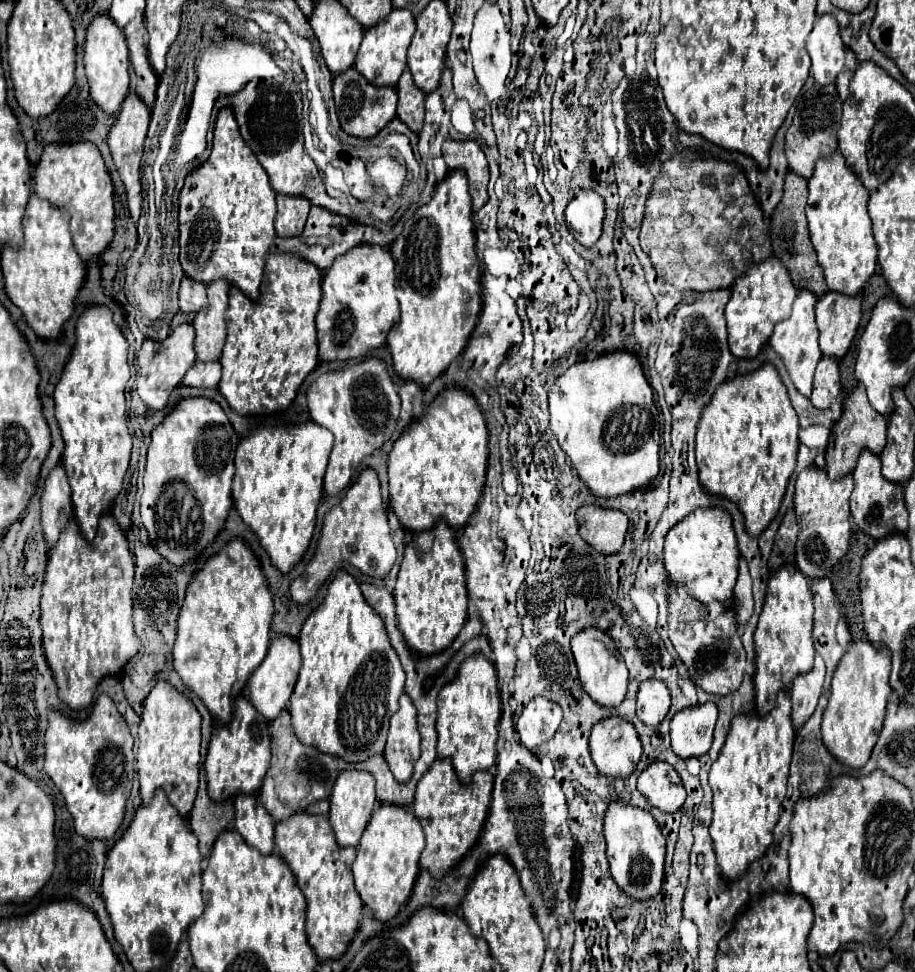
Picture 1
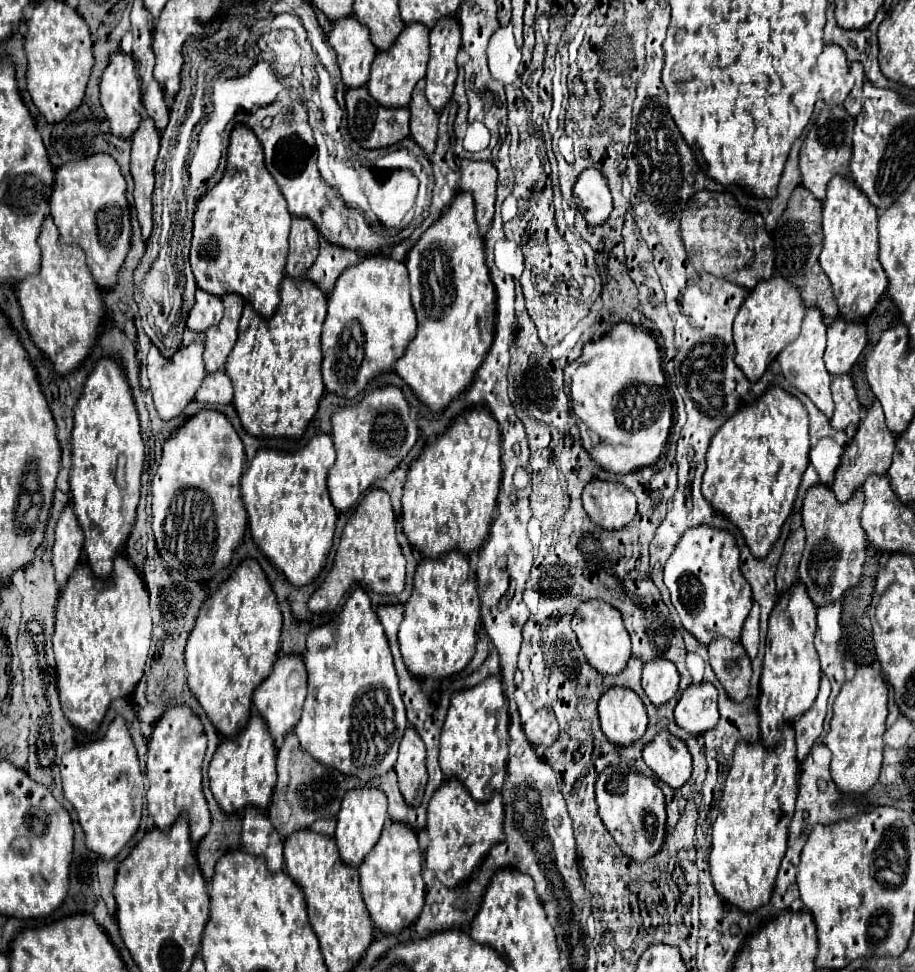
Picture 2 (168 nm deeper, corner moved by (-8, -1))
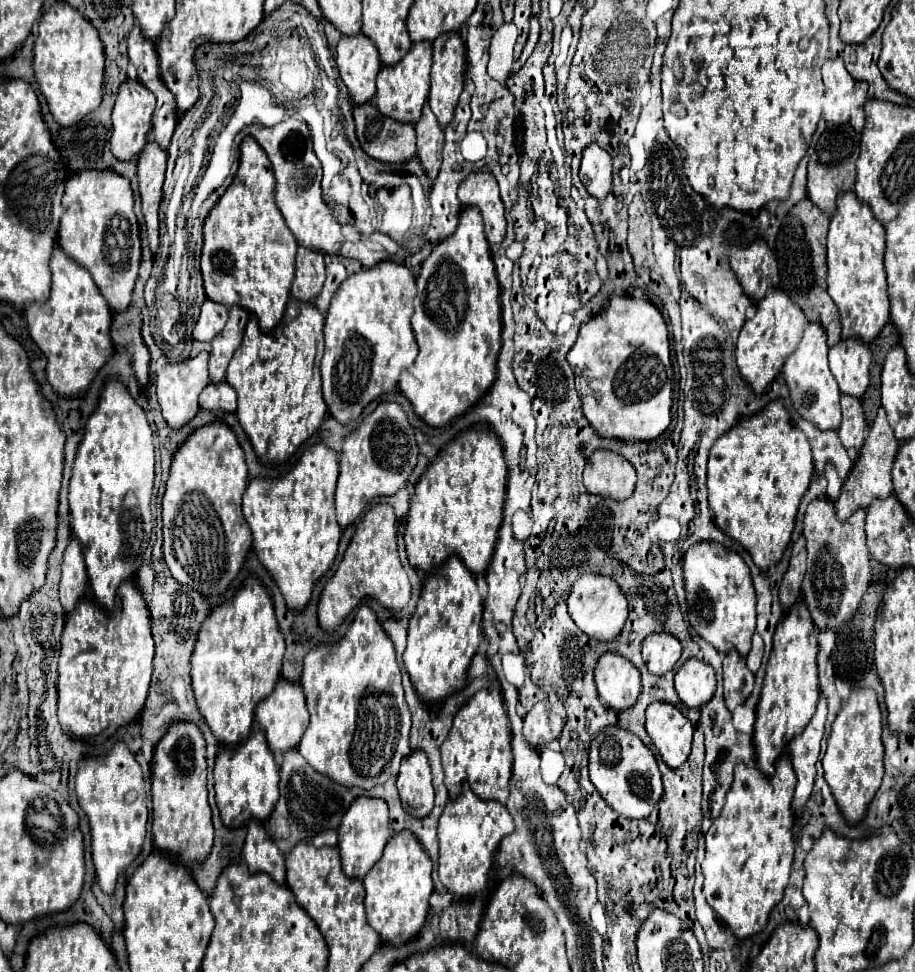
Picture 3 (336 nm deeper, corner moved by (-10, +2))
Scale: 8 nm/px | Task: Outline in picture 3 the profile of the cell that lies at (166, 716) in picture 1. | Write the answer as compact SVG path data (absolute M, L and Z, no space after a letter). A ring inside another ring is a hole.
M191 721L173 723L153 753L151 801L153 801L153 841L161 851L177 855L183 865L203 861L213 847L211 807L207 803L207 763L205 739Z

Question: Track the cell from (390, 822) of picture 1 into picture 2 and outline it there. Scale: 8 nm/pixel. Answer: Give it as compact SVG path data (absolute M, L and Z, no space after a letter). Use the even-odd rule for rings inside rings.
M399 822L385 826L377 846L365 856L365 862L359 866L361 874L361 892L363 902L369 910L369 918L383 934L397 934L403 928L411 926L425 902L425 882L421 878L423 852L417 842L417 834Z

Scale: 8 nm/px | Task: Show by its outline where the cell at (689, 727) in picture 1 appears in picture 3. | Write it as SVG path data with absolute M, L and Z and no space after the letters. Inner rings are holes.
M689 659L675 675L675 691L689 709L703 709L715 693L715 671L711 665Z

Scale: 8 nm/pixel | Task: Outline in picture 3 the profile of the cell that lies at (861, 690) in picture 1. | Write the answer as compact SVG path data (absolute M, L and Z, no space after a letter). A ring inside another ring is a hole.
M863 687L853 689L847 703L839 709L835 717L831 735L827 739L827 753L823 757L825 779L831 787L831 793L851 825L863 819L867 805L877 793L883 779L883 741L881 741L881 709L875 689Z

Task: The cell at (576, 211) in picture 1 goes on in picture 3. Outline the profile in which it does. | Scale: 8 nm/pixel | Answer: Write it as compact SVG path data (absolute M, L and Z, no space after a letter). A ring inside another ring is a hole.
M597 143L585 147L579 177L591 197L605 199L611 193L611 157Z

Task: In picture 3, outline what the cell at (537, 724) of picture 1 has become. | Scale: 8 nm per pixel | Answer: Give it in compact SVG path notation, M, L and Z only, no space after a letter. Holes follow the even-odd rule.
M539 701L527 715L525 715L525 727L523 735L529 745L541 747L549 745L553 739L557 739L563 731L563 711L565 707L557 701Z

